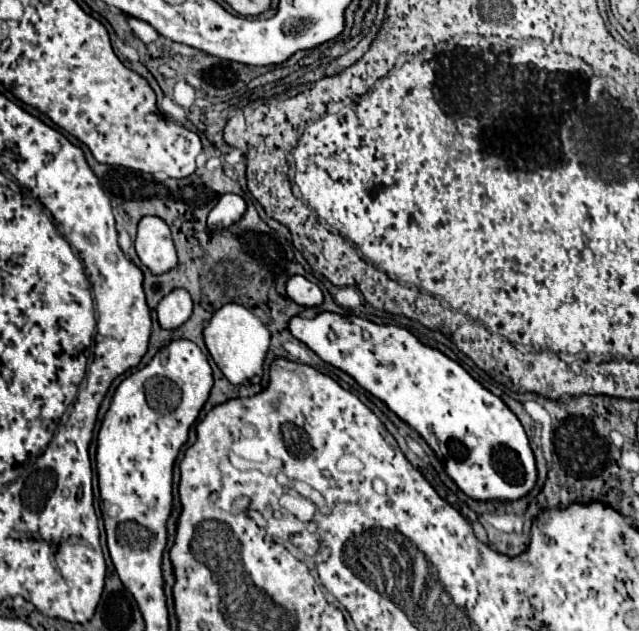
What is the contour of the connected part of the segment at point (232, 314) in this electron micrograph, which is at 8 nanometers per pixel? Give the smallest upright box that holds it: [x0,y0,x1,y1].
[203,303,269,385]

